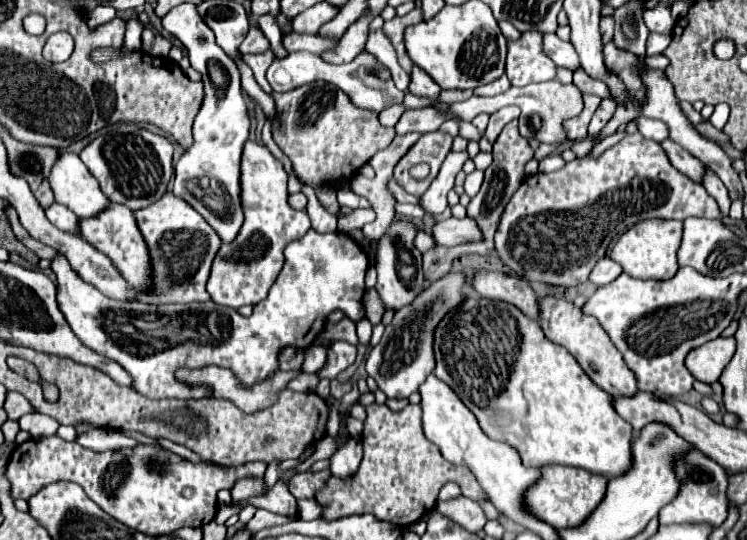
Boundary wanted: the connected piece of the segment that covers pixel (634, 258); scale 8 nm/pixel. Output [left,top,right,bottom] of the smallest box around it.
[611,218,681,280]

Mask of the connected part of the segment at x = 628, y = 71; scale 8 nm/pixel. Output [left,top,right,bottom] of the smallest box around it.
[605,40,645,100]

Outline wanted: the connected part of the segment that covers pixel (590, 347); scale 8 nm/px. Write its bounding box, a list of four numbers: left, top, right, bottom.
[541,298,637,396]

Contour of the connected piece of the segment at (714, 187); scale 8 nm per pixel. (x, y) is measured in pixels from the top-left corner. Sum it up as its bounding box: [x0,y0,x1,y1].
[703,170,731,216]

